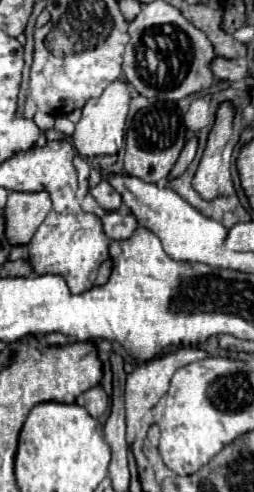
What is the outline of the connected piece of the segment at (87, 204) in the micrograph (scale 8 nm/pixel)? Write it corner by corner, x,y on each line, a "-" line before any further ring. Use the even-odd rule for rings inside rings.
85,195
83,199
79,199
79,203
81,203
83,211
87,211
87,213
95,213
95,215
99,215
99,217
103,217
103,215
111,213
111,211
105,211
103,207
99,207
99,205
97,205
97,201
95,201
91,195

